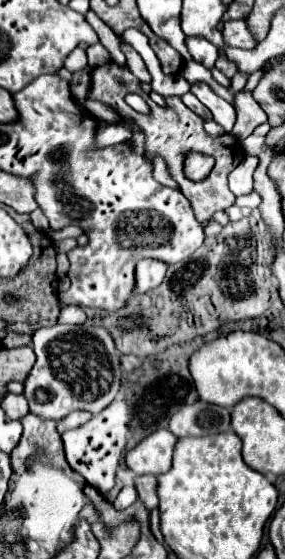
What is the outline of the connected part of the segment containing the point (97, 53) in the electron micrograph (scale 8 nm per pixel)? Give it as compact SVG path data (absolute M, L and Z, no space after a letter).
M93 44L87 48L87 56L89 56L89 66L99 66L109 62L109 52L101 46L101 44Z

